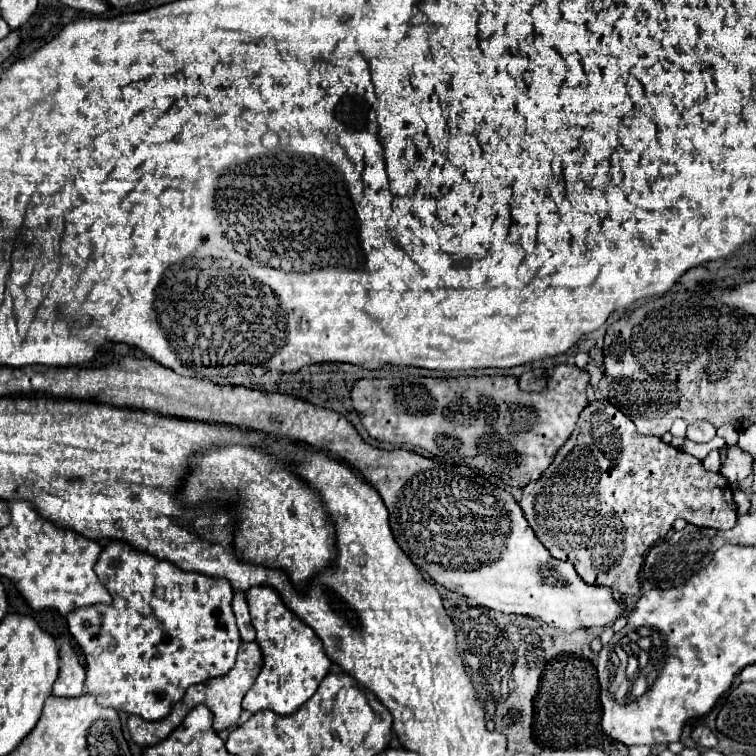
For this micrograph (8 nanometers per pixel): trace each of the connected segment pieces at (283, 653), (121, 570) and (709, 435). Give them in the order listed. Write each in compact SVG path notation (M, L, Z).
M254 586L246 590L246 602L252 616L252 626L256 628L256 642L264 656L262 672L258 674L254 686L242 700L242 708L248 712L272 710L276 714L292 714L316 692L322 678L328 674L330 660L324 654L320 638L288 610L270 586Z
M108 542L100 552L94 570L98 580L110 590L112 604L76 608L66 616L66 622L86 660L86 692L96 698L98 706L156 722L168 716L188 686L224 676L232 670L242 640L232 618L234 590L226 578L182 570L168 560L144 554L142 550L132 550L126 542Z
M704 420L700 422L694 422L688 426L688 432L686 432L686 438L692 440L692 442L708 442L716 436L716 428Z

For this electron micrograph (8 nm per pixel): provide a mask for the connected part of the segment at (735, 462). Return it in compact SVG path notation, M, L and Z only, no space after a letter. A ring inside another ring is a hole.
M726 444L726 456L724 456L720 474L728 478L728 482L740 482L752 474L752 464L754 464L754 458L748 452L744 452L738 444L734 446Z

